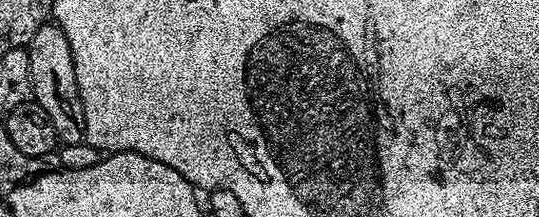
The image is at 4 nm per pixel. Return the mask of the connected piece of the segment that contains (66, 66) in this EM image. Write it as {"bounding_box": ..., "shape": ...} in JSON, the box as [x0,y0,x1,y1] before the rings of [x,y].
{"bounding_box":[28,23,86,145],"shape":[[[47,23],[36,31],[28,46],[32,63],[32,94],[44,111],[48,111],[48,119],[52,119],[52,127],[56,127],[56,135],[62,145],[81,145],[86,141],[86,124],[84,123],[84,107],[80,99],[80,87],[76,83],[76,67],[72,47],[68,47],[68,39],[57,23]]]}

